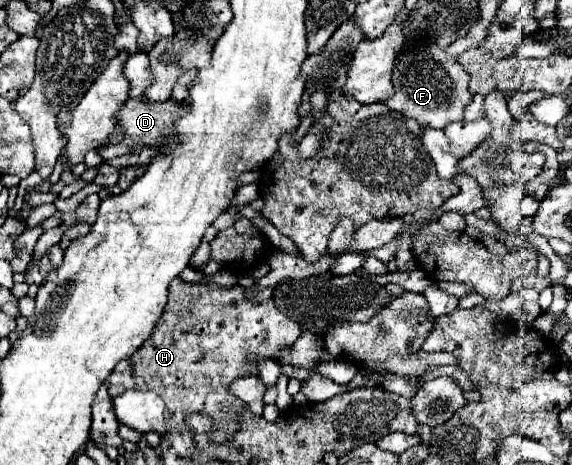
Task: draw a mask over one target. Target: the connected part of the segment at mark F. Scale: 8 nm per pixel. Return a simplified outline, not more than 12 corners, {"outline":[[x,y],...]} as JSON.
{"outline":[[446,48],[400,52],[384,104],[446,128],[472,102]]}

